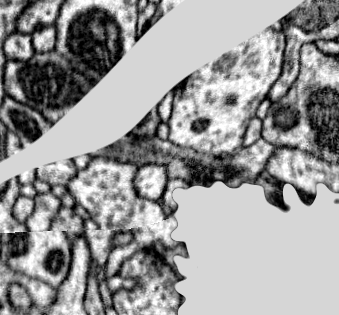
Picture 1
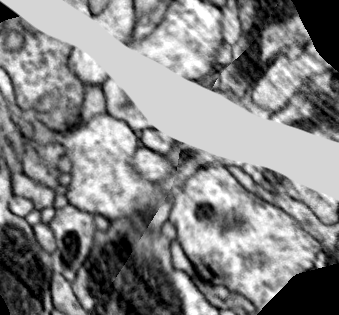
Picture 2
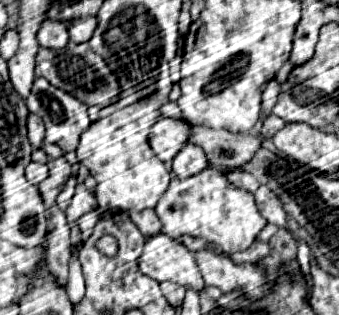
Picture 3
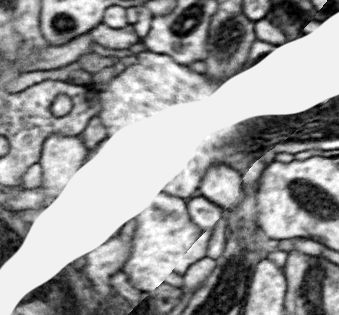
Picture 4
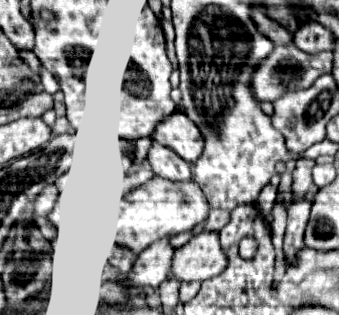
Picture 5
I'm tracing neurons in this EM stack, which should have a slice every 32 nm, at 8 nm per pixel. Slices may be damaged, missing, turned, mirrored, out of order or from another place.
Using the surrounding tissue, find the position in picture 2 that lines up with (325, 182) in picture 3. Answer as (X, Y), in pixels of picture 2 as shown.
(270, 53)

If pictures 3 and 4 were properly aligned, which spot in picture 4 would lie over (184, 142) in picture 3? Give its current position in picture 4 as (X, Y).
(221, 201)

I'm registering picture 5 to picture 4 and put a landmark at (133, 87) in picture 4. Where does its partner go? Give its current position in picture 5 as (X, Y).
(251, 174)

